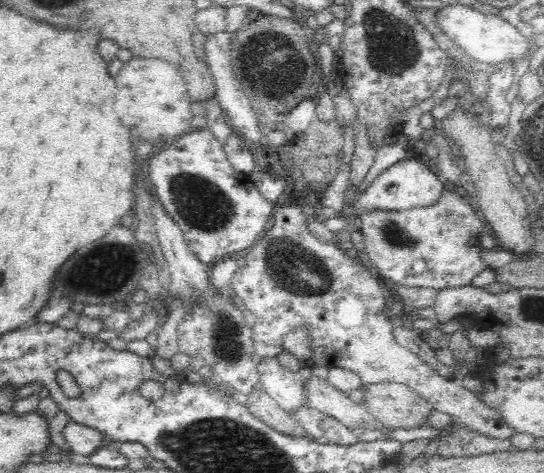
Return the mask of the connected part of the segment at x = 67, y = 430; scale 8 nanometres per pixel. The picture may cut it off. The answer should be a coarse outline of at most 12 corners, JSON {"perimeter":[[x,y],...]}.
{"perimeter":[[76,422],[62,432],[68,447],[91,456],[113,446],[102,432]]}

